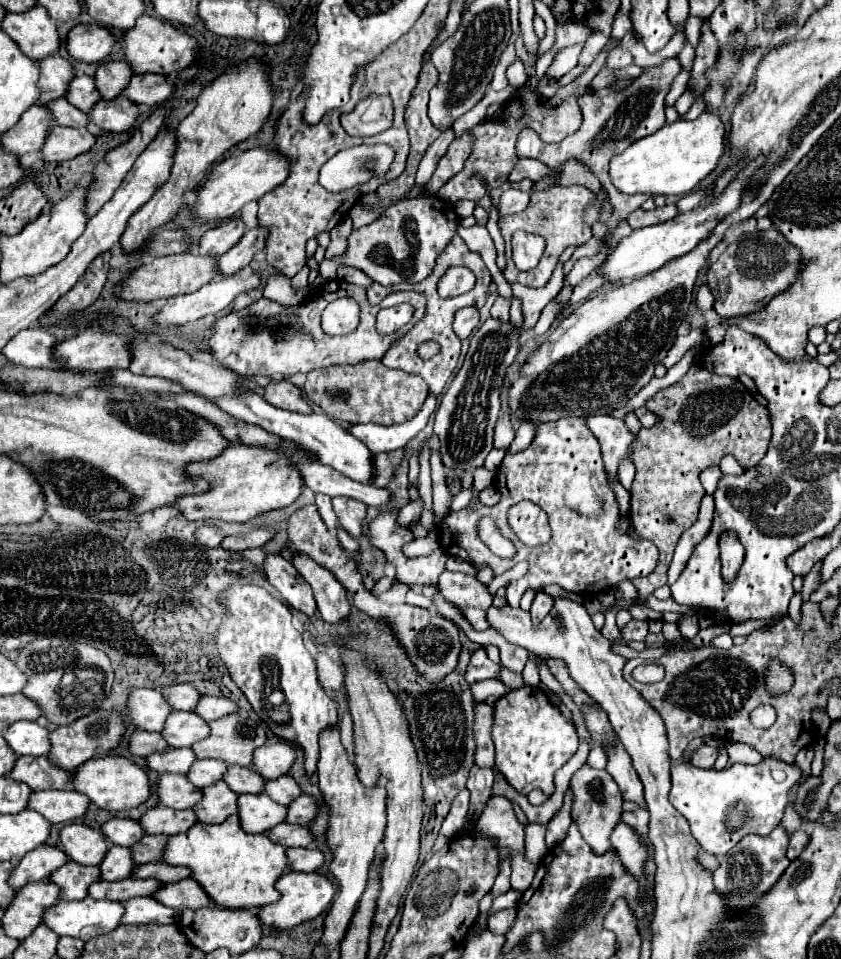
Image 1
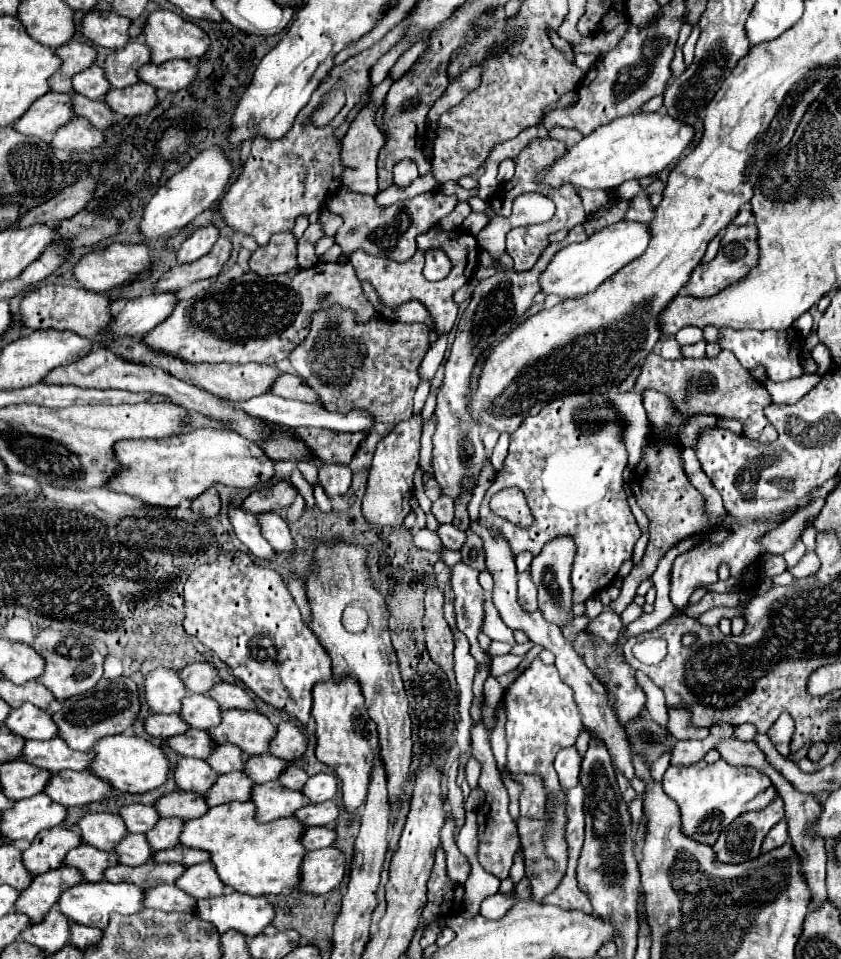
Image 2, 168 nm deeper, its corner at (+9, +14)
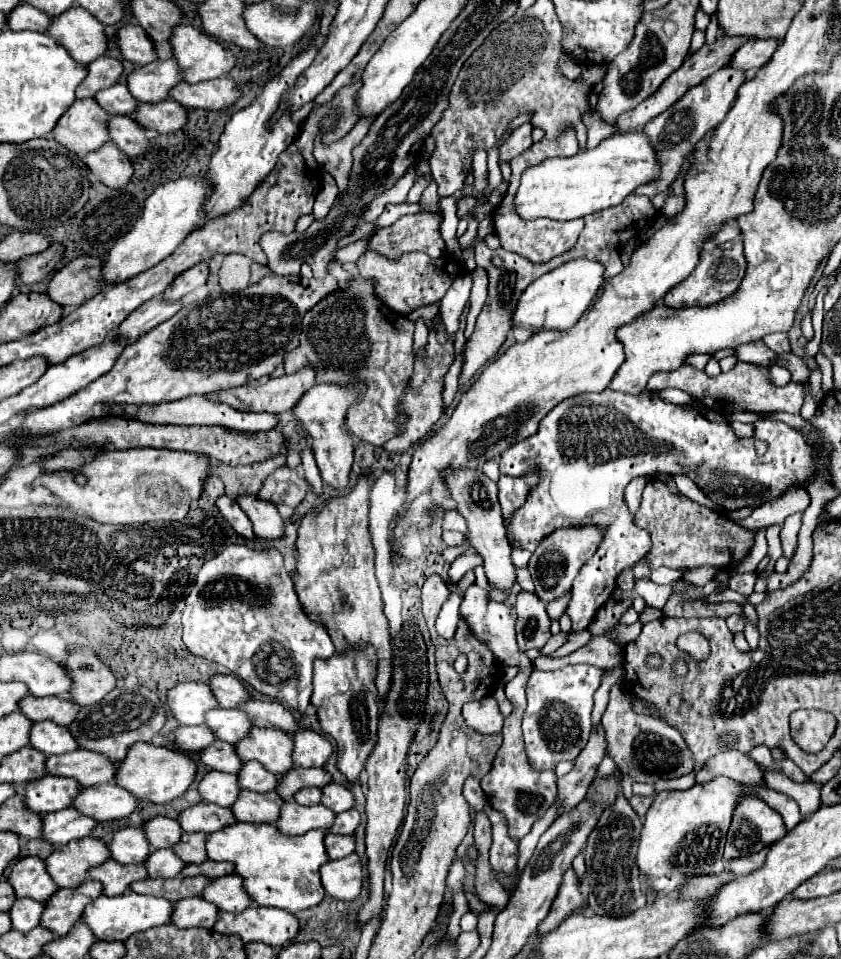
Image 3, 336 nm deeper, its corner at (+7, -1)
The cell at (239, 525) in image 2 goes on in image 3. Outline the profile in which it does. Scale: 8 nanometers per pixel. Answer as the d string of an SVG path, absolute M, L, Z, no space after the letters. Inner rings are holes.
M221 496L217 500L217 508L225 516L225 520L231 524L231 528L235 530L237 536L245 538L247 542L255 540L255 534L253 534L253 528L249 524L249 518L247 518L247 514L241 510L241 506L235 500L231 500L229 496Z

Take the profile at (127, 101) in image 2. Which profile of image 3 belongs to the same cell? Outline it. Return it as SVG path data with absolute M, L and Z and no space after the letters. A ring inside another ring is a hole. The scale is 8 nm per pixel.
M165 98L155 104L139 102L131 118L145 130L169 134L169 132L177 132L187 122L187 110L177 102L173 102L171 98Z

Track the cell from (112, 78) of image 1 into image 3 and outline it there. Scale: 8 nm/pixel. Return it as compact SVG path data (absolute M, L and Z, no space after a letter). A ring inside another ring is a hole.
M153 60L127 74L125 84L137 102L161 102L179 82L181 76L173 60Z

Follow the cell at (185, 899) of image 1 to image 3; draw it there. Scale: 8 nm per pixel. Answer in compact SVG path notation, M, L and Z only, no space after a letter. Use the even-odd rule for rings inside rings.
M227 874L211 880L211 884L207 884L207 888L203 890L201 898L215 904L217 910L235 914L251 904L249 896L245 896L245 890L241 888L241 878L237 874Z

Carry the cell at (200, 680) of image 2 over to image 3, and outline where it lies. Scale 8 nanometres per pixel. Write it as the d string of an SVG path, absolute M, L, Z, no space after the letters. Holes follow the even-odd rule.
M215 674L209 678L209 688L221 708L237 708L241 702L249 700L243 684L231 674Z

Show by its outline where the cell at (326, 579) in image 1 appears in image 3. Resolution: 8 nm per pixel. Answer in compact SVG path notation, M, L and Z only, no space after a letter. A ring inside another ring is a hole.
M241 496L239 506L245 510L249 520L253 522L253 530L259 540L273 542L273 540L285 538L285 524L273 504L257 500L253 496Z

